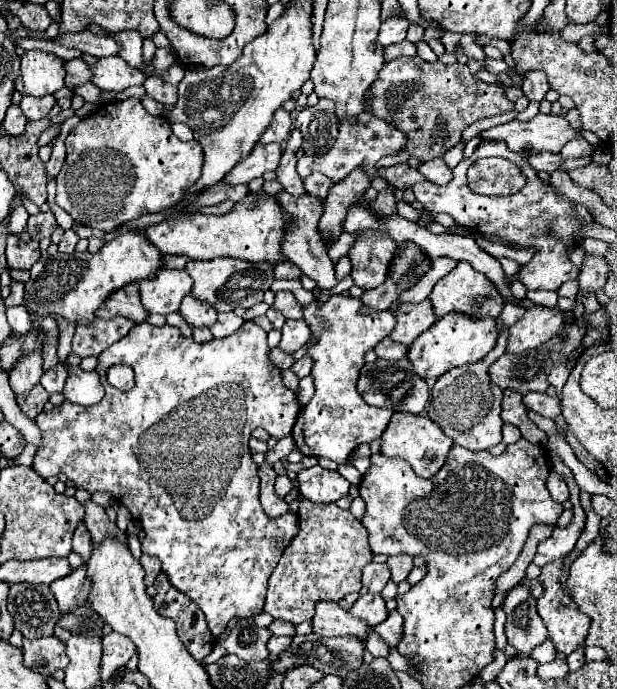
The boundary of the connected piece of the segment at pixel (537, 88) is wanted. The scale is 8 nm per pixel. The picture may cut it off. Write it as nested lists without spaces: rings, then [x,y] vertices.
[[[529,72],[521,84],[523,94],[527,96],[529,102],[541,102],[545,98],[545,94],[549,92],[549,84],[545,74],[541,72]]]

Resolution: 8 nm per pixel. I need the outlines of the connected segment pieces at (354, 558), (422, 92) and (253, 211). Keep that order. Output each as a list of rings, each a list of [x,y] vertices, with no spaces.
[[[301,500],[301,506],[299,506],[299,534],[285,548],[277,568],[273,570],[273,574],[269,578],[265,612],[271,614],[273,618],[287,620],[287,622],[297,626],[297,624],[313,618],[315,604],[319,600],[339,602],[345,594],[359,592],[361,590],[361,570],[373,558],[367,536],[369,534],[367,534],[365,526],[357,518],[353,518],[353,514],[349,510],[341,510],[337,504],[315,504],[315,502],[309,502],[309,500]]]
[[[397,58],[381,68],[379,78],[373,84],[371,110],[373,116],[397,126],[397,130],[409,138],[401,154],[377,162],[377,168],[389,168],[407,164],[409,158],[417,158],[419,162],[443,158],[443,154],[459,142],[461,132],[467,126],[481,118],[513,110],[513,102],[507,100],[503,86],[481,82],[465,64],[445,66],[441,62],[429,64],[415,58]]]
[[[245,196],[241,202],[235,204],[235,210],[225,216],[205,216],[205,214],[189,214],[179,216],[157,226],[149,226],[145,230],[147,240],[161,252],[161,254],[177,254],[187,256],[191,260],[211,260],[217,256],[231,256],[249,262],[267,260],[271,264],[285,262],[279,252],[281,240],[285,234],[285,220],[281,208],[273,196],[261,196],[253,202],[253,196]]]

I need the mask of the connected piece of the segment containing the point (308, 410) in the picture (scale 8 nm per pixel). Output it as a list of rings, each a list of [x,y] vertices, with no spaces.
[[[341,294],[329,298],[329,302],[321,306],[311,302],[303,308],[305,320],[313,330],[311,338],[319,338],[319,342],[309,348],[309,356],[315,360],[311,370],[311,376],[315,378],[315,394],[311,402],[299,410],[293,426],[293,440],[297,450],[305,456],[327,458],[337,464],[345,464],[357,446],[381,438],[393,414],[391,409],[371,408],[365,404],[357,392],[357,376],[365,364],[363,356],[391,334],[395,316],[387,310],[363,316],[359,310],[359,298]]]

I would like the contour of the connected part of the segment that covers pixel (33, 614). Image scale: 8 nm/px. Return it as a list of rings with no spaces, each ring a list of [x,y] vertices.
[[[11,584],[7,596],[7,610],[13,616],[15,628],[21,630],[21,634],[29,640],[53,636],[53,628],[59,620],[59,608],[47,584]]]

